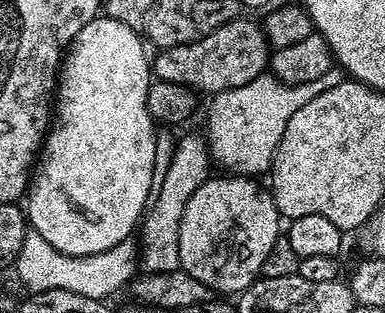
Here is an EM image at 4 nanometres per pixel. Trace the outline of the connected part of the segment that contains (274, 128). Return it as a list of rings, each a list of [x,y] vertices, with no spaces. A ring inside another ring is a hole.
[[[340,68],[330,69],[318,80],[310,80],[301,86],[288,86],[278,81],[271,72],[265,72],[250,80],[250,84],[242,84],[242,88],[230,88],[211,95],[206,138],[210,143],[213,163],[217,167],[225,166],[228,169],[225,171],[236,176],[267,175],[286,132],[286,124],[290,124],[290,116],[294,116],[302,104],[310,104],[314,96],[326,92],[326,88],[334,88],[344,81],[346,74]]]

